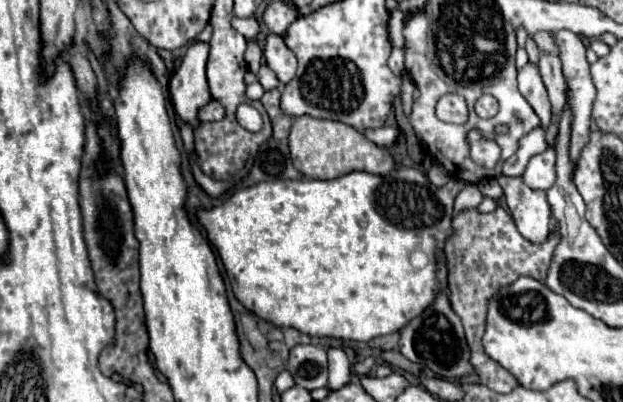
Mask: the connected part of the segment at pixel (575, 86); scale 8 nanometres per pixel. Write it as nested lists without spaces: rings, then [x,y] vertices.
[[[562,32],[562,34],[556,34],[556,44],[558,44],[558,48],[560,48],[560,58],[562,58],[562,72],[564,72],[564,78],[566,78],[566,86],[568,86],[568,106],[570,106],[570,112],[572,112],[572,132],[570,132],[570,160],[574,162],[574,166],[576,166],[576,162],[578,162],[578,154],[582,152],[582,146],[586,146],[586,142],[588,142],[588,136],[590,136],[590,124],[592,124],[592,104],[594,104],[594,98],[596,98],[596,88],[594,88],[594,84],[592,84],[592,78],[590,78],[590,64],[586,62],[586,48],[584,48],[584,44],[582,44],[582,40],[580,40],[580,36],[578,34],[572,34],[572,32]]]

